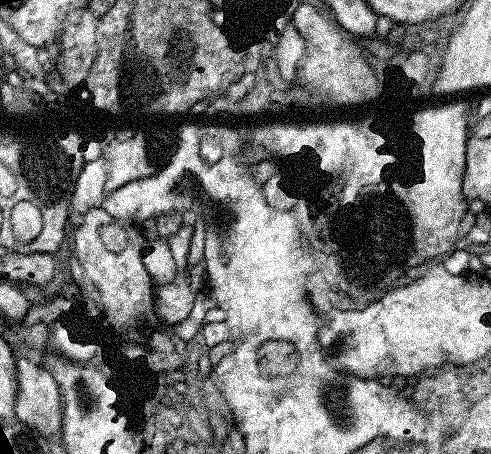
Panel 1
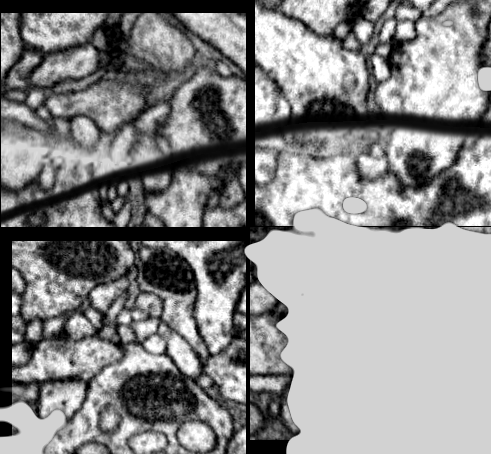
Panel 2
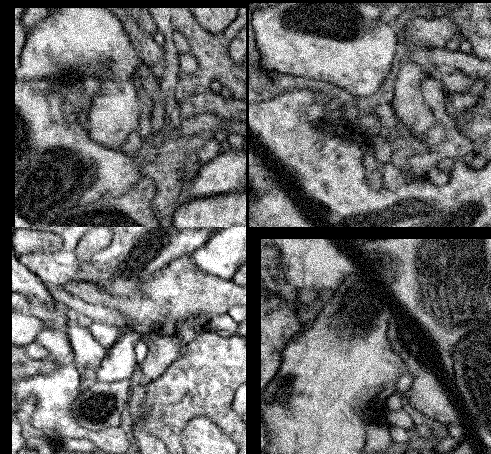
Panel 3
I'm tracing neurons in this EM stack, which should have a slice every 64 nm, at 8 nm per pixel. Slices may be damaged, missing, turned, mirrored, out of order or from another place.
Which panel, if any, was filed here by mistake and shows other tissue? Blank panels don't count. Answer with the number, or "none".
none

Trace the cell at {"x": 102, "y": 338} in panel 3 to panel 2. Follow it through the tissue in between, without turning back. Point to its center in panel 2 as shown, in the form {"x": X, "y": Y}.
{"x": 154, "y": 344}

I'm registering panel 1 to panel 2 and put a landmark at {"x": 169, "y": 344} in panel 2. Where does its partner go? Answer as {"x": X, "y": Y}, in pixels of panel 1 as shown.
{"x": 96, "y": 161}

